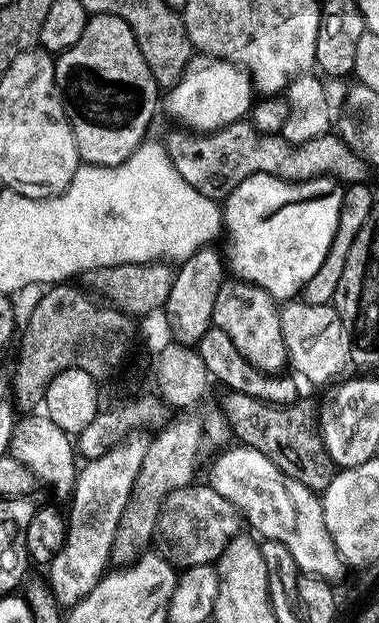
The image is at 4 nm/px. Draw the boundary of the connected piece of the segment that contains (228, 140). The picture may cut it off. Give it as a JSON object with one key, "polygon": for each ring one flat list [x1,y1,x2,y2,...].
{"polygon":[[241,121,207,133,184,129,184,139,169,139,172,148,168,153,174,153,172,164,186,185,194,185,198,193,223,201,231,191,238,189,238,185,242,185,242,181,246,181,246,177,255,175,273,175,275,179,286,179,289,183,300,183,318,175,335,177,340,171,342,149,346,146,345,140,335,134,319,135,305,143,292,143,280,133,259,134,251,122]]}

